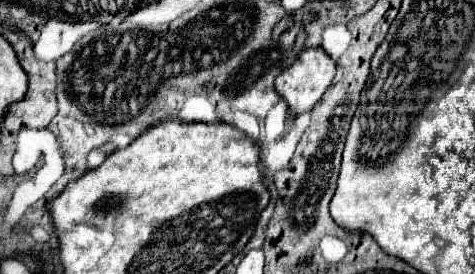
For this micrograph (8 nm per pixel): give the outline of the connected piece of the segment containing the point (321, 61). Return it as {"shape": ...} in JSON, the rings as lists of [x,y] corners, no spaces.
{"shape":[[[305,48],[299,54],[299,58],[277,76],[275,88],[277,88],[277,94],[287,102],[289,112],[297,116],[313,110],[313,106],[321,100],[325,88],[331,84],[333,76],[335,76],[335,60],[329,58],[323,48]]]}

